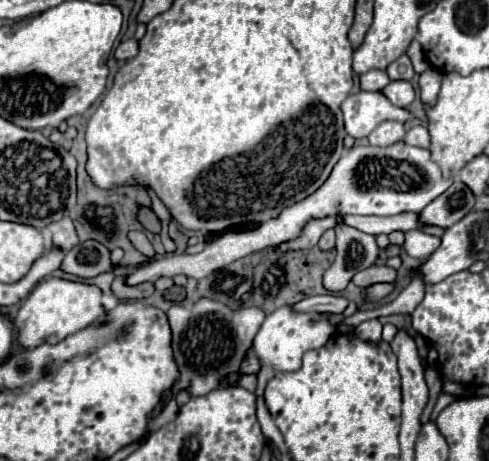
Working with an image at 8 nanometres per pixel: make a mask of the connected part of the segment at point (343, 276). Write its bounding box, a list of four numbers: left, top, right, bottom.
[323,225,379,293]

